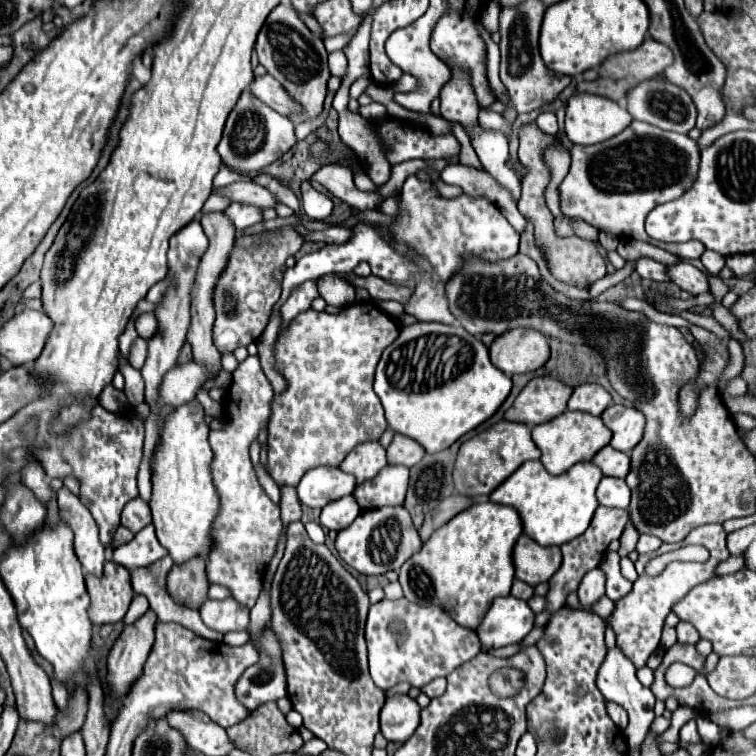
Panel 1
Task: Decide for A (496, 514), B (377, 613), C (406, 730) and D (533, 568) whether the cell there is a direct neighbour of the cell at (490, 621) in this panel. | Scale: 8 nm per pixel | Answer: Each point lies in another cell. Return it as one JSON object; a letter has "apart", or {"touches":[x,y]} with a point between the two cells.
{"A":{"touches":[490,607]},"B":{"touches":[478,637]},"C":"apart","D":"apart"}

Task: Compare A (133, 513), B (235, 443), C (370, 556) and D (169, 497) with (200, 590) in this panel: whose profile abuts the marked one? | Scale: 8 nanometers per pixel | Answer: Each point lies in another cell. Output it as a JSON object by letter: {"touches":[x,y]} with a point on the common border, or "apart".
{"A":"apart","B":{"touches":[206,572]},"C":"apart","D":{"touches":[190,559]}}

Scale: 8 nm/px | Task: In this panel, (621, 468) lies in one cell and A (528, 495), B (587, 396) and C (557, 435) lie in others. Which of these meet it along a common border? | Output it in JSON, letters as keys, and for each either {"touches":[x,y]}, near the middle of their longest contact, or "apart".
{"A":{"touches":[598,466]},"B":"apart","C":{"touches":[599,450]}}

